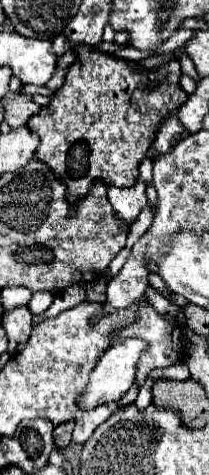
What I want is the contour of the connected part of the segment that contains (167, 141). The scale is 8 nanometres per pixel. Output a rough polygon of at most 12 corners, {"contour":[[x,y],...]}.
{"contour":[[171,114],[159,126],[151,160],[167,154],[179,138],[189,136]]}

